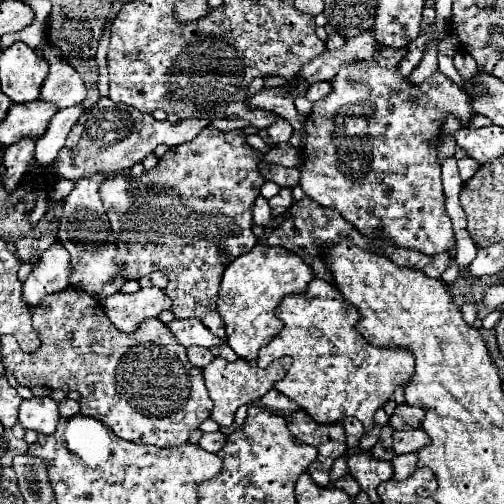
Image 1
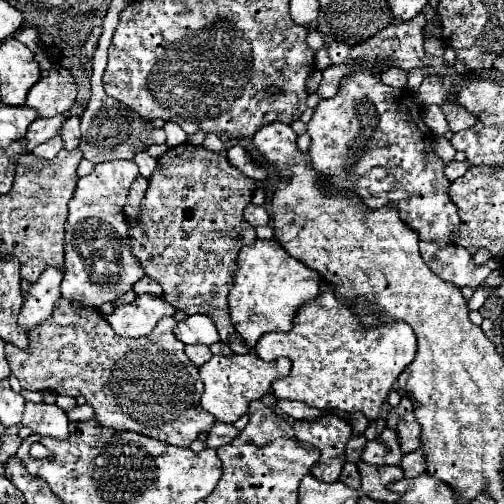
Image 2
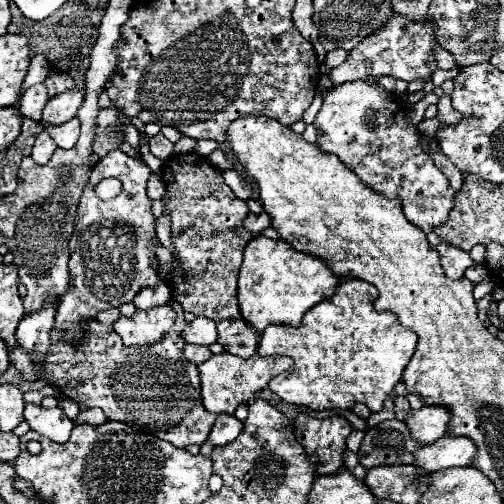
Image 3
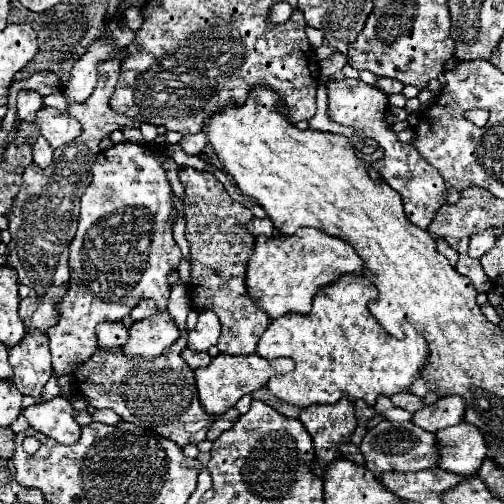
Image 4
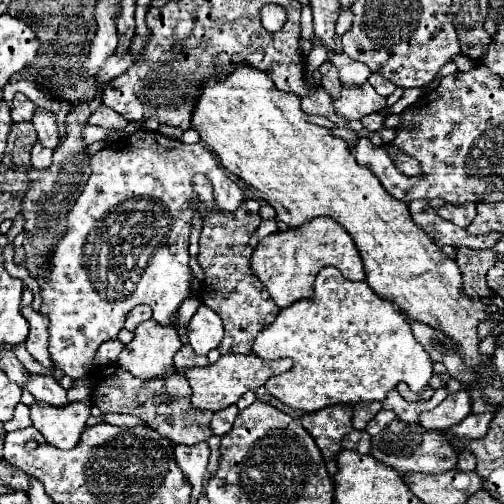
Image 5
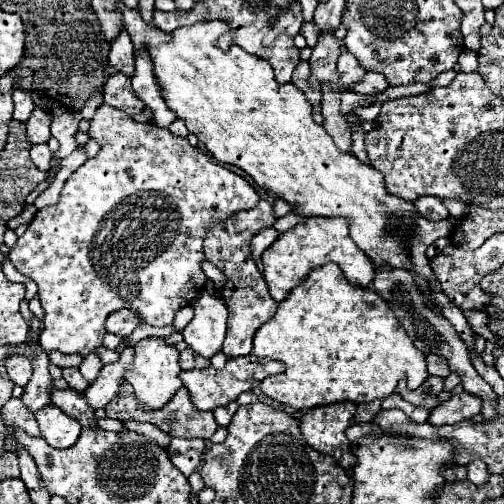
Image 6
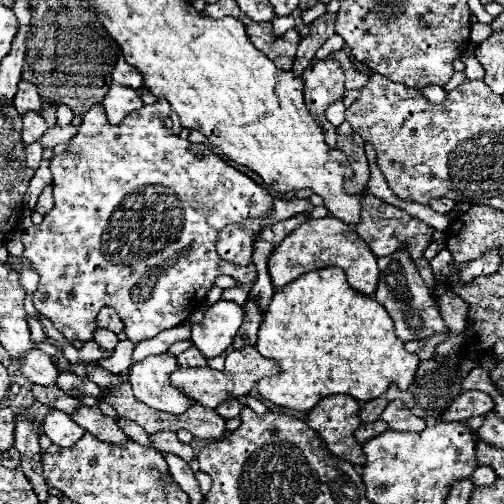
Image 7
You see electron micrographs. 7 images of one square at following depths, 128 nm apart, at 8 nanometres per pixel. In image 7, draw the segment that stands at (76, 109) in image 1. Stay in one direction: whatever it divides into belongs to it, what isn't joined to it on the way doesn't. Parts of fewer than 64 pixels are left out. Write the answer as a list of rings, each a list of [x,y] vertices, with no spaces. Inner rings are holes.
[[[32,142],[26,146],[26,164],[28,168],[36,170],[40,166],[40,160],[42,160],[42,146],[38,142]]]

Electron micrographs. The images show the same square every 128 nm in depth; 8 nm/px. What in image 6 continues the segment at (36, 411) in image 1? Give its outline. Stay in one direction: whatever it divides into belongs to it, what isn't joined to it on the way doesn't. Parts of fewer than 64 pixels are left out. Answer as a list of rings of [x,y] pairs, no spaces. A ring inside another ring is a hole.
[[[126,346],[116,362],[106,364],[100,370],[96,382],[86,390],[86,400],[92,408],[104,408],[116,396],[116,392],[124,384],[128,368],[132,366],[132,356],[134,356],[134,346]],[[48,404],[46,408],[36,412],[36,422],[42,430],[42,438],[52,446],[52,448],[70,448],[76,444],[82,428],[80,424],[60,412],[54,404]]]

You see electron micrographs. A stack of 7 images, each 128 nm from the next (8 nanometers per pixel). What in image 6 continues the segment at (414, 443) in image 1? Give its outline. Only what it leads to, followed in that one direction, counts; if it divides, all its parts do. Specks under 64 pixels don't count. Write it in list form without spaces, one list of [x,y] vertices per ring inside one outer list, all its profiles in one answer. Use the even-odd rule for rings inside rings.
[[[462,392],[462,394],[452,394],[450,400],[442,402],[438,408],[432,410],[428,422],[434,426],[444,426],[444,424],[458,424],[462,420],[468,420],[476,416],[482,410],[482,400]]]

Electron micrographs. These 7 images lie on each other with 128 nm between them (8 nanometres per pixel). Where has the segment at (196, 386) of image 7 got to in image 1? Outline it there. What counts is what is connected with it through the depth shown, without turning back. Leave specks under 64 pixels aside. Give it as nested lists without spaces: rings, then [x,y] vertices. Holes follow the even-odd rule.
[[[214,358],[206,368],[202,368],[206,388],[208,388],[210,398],[214,402],[214,408],[212,408],[212,414],[210,414],[212,420],[216,420],[220,426],[230,426],[232,420],[234,420],[236,410],[242,404],[258,402],[268,390],[272,390],[274,382],[278,382],[286,376],[290,366],[292,366],[290,358],[274,360],[268,368],[260,368],[260,366],[256,366],[256,362],[246,362],[242,358],[238,358],[234,362],[228,362],[224,358]]]

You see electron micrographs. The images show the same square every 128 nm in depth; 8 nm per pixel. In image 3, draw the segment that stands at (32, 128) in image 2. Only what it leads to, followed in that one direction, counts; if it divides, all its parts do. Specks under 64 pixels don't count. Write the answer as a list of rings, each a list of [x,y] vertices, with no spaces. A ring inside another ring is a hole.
[[[70,88],[62,94],[56,94],[54,98],[50,98],[50,102],[44,108],[44,116],[42,116],[42,124],[62,124],[68,122],[76,116],[80,104],[84,102],[84,88]]]

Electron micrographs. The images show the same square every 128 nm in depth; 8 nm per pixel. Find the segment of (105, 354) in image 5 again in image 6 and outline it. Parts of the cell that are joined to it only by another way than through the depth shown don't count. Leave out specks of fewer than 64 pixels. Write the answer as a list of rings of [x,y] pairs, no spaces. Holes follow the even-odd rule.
[[[88,354],[88,356],[84,358],[84,362],[80,364],[80,374],[84,376],[84,380],[86,380],[88,384],[92,384],[92,382],[96,380],[96,376],[98,376],[98,372],[100,372],[102,366],[104,366],[104,364],[98,360],[96,354]]]

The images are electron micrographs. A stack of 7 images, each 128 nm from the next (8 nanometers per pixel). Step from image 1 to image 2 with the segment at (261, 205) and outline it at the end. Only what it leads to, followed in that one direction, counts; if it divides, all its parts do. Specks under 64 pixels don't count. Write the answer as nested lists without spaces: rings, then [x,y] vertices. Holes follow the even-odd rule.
[[[252,204],[244,210],[244,220],[252,226],[264,226],[264,224],[270,222],[268,212],[262,206],[252,206]]]

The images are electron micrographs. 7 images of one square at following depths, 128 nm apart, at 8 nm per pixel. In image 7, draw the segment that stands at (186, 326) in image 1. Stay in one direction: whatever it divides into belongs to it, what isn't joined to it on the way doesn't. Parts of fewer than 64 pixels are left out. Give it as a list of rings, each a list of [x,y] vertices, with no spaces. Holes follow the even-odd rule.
[[[218,300],[198,324],[192,324],[192,342],[206,356],[214,358],[232,346],[232,340],[244,320],[244,310],[236,302]]]

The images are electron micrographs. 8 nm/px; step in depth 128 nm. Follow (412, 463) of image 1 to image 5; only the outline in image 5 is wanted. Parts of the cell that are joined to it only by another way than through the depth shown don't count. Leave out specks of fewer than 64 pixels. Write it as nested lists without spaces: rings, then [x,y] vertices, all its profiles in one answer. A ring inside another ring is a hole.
[[[482,412],[482,414],[470,414],[466,420],[462,420],[458,426],[452,426],[450,432],[456,432],[458,438],[462,440],[472,440],[472,438],[480,438],[486,434],[490,420],[494,418],[494,414],[490,412]],[[462,452],[458,456],[458,470],[462,470],[462,472],[474,472],[476,470],[476,458],[470,452]]]

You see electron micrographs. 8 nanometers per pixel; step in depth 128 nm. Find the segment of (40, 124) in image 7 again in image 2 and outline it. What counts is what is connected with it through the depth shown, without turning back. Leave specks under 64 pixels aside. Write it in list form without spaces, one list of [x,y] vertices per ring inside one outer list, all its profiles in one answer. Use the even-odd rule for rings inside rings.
[[[70,116],[64,126],[62,126],[62,142],[66,150],[74,150],[80,144],[80,118],[78,116]]]

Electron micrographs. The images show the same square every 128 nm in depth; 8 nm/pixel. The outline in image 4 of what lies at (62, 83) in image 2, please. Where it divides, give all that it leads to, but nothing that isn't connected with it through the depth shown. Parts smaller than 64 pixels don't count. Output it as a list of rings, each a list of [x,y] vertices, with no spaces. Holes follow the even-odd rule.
[[[20,90],[18,92],[18,120],[34,122],[36,112],[42,108],[42,96],[34,90]]]

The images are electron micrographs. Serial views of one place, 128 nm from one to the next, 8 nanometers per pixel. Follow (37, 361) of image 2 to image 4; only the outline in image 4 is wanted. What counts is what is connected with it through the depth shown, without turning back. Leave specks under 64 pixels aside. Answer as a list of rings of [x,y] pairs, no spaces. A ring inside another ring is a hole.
[[[182,282],[172,286],[168,312],[174,316],[176,326],[182,336],[164,352],[164,356],[156,360],[128,360],[120,348],[116,350],[98,350],[86,364],[82,364],[74,378],[76,390],[88,398],[88,404],[94,408],[110,408],[122,416],[122,420],[138,424],[142,428],[150,428],[160,436],[176,442],[178,446],[198,444],[206,438],[214,416],[206,414],[198,402],[194,372],[180,358],[182,348],[186,346],[186,316],[190,312],[188,290]]]

